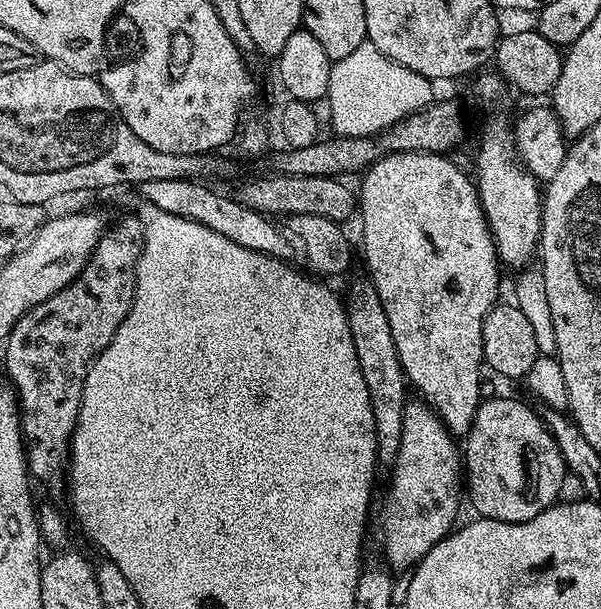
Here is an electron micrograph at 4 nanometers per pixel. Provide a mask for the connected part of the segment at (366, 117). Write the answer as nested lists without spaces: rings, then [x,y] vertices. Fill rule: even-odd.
[[[365,43],[335,61],[330,70],[326,97],[328,116],[336,136],[374,136],[385,132],[402,118],[420,112],[433,103],[433,81],[386,58],[378,46]]]

